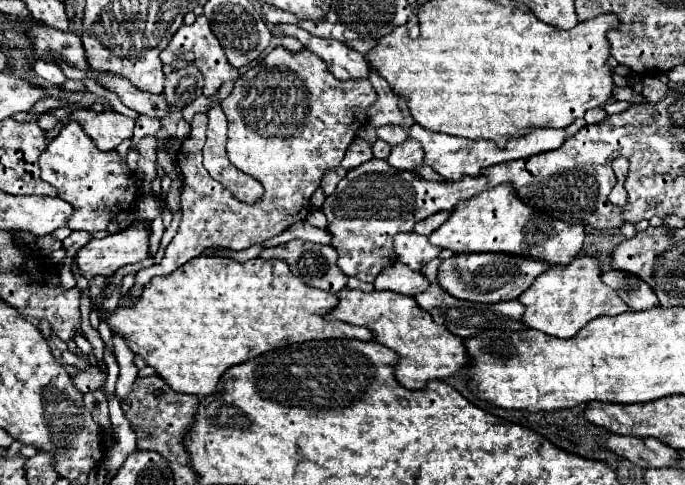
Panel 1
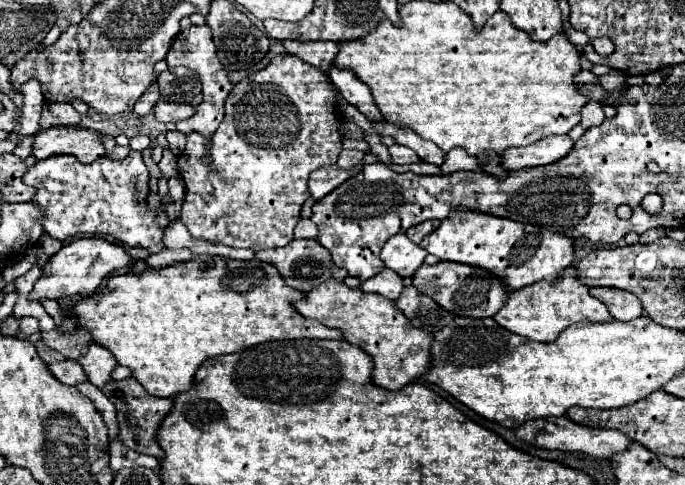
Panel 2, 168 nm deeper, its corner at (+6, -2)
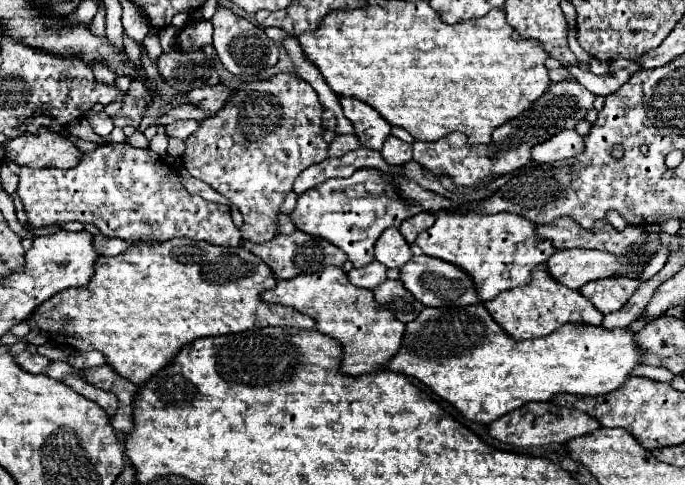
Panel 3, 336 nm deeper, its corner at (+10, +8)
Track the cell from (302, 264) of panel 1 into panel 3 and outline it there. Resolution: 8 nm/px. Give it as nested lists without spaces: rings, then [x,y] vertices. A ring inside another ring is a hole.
[[[297,230],[291,236],[277,234],[277,238],[273,238],[273,242],[267,242],[267,244],[249,244],[249,242],[243,240],[241,246],[247,248],[249,252],[257,254],[263,262],[267,262],[267,266],[273,270],[273,274],[279,280],[289,280],[289,278],[295,278],[295,276],[301,276],[301,274],[321,272],[327,266],[343,266],[343,262],[347,260],[343,250],[337,250],[333,244],[325,242],[323,238],[313,238],[313,236],[309,236],[301,230]]]

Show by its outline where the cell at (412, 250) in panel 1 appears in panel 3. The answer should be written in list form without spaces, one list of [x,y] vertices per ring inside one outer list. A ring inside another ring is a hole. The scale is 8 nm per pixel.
[[[389,228],[381,234],[381,238],[375,244],[375,258],[387,268],[401,268],[413,258],[413,254],[403,234],[397,228]]]

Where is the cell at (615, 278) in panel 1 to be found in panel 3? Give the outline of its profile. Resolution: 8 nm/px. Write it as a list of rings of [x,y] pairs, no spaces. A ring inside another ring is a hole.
[[[613,276],[613,278],[605,278],[605,280],[601,278],[585,284],[581,288],[581,294],[585,294],[585,298],[589,298],[603,314],[607,314],[607,312],[621,310],[627,304],[627,300],[633,296],[637,286],[639,280]]]

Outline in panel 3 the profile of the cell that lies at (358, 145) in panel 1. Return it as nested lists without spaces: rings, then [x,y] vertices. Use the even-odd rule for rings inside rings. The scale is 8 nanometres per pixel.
[[[337,134],[335,140],[329,144],[329,156],[339,158],[351,150],[357,150],[359,146],[361,146],[361,142],[355,134]]]

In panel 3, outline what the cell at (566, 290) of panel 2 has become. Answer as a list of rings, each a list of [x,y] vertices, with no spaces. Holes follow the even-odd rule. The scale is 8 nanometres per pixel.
[[[541,264],[537,266],[537,270],[533,270],[533,280],[527,286],[501,292],[497,298],[485,302],[485,308],[489,310],[493,320],[515,340],[547,336],[565,322],[585,322],[585,324],[603,322],[601,310],[597,310],[593,302],[589,302],[579,290],[569,290],[567,286],[557,282],[549,274],[547,264]]]

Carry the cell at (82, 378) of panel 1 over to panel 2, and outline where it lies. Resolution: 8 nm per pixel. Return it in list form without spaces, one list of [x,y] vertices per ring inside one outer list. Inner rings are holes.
[[[75,360],[51,362],[51,364],[47,364],[47,368],[49,368],[49,372],[51,372],[59,382],[63,382],[63,384],[67,384],[67,386],[75,386],[75,384],[87,380],[83,368],[81,368]]]

